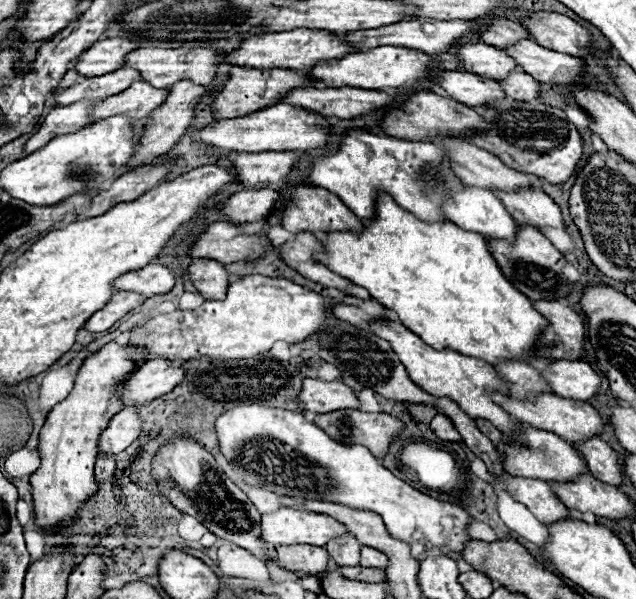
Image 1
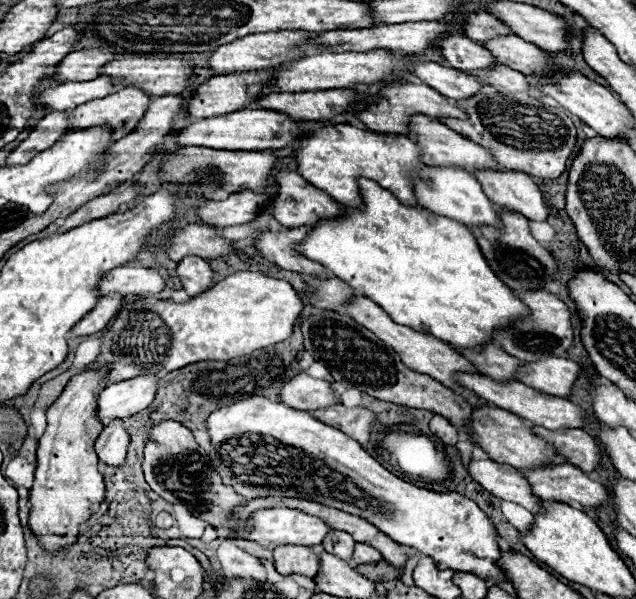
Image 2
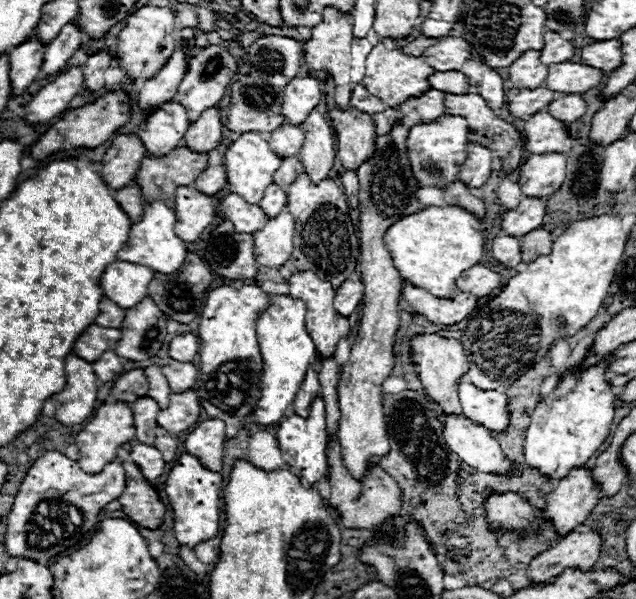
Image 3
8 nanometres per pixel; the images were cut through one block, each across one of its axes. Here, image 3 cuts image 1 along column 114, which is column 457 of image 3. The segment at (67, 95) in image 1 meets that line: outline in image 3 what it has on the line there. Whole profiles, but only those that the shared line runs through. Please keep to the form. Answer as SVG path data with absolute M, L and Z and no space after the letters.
M446 70L446 72L434 72L428 76L428 84L436 90L442 92L452 92L452 94L464 94L472 92L472 86L468 84L466 76L460 70Z

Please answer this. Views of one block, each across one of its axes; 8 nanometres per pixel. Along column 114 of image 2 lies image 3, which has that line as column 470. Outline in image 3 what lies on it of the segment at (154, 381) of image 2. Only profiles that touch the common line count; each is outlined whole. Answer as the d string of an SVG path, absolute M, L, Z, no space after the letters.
M462 382L458 388L458 396L462 414L472 422L496 432L502 432L508 426L506 396L500 390L482 390L470 382Z

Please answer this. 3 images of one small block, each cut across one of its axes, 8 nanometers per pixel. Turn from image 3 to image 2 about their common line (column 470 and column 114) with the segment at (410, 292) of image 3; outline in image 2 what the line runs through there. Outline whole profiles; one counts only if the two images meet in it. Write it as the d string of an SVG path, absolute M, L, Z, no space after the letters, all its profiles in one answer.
M108 294L108 296L100 296L96 306L80 320L72 326L72 336L90 336L98 330L102 330L106 326L106 322L114 316L114 312L120 310L124 298L120 294Z

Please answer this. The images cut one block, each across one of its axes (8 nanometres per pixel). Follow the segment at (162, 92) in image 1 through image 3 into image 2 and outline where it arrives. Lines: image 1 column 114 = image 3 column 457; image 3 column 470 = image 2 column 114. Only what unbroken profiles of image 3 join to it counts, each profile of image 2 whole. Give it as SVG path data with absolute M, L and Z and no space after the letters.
M124 88L106 98L96 98L86 104L80 104L70 112L72 128L84 130L92 126L112 126L114 140L132 132L136 122L146 114L150 96L136 88Z

